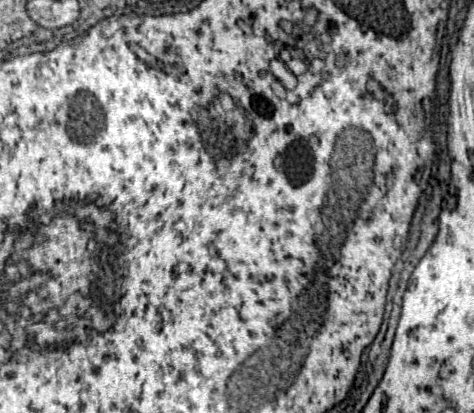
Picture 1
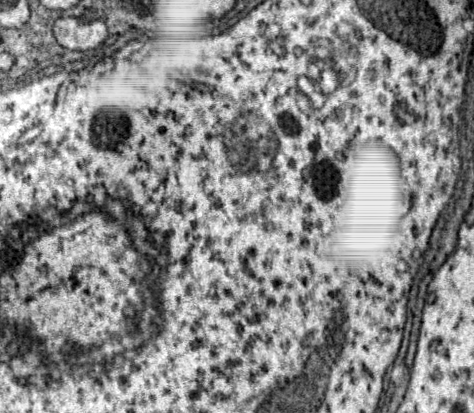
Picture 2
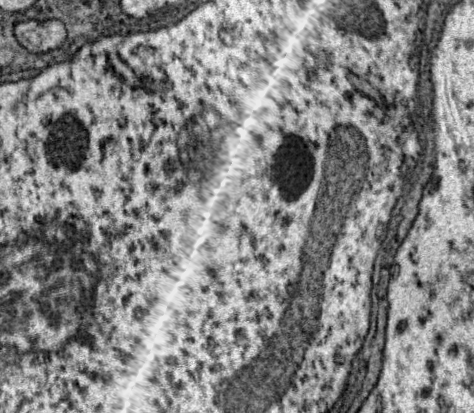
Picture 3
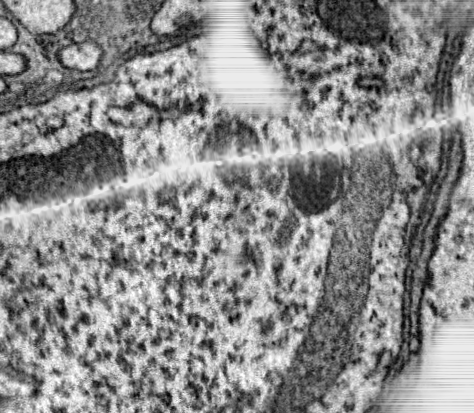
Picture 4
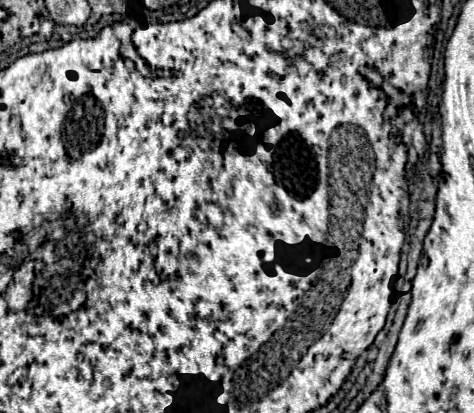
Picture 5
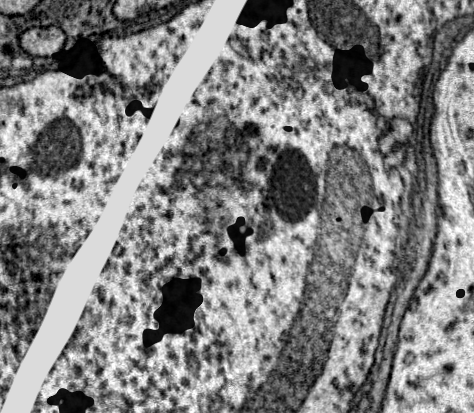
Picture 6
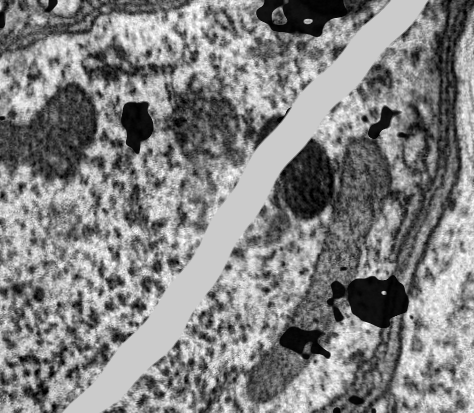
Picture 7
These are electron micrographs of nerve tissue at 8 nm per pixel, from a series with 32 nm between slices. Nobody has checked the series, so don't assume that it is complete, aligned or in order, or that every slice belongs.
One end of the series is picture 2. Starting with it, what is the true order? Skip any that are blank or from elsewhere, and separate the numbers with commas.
2, 1, 3, 5, 6, 7, 4

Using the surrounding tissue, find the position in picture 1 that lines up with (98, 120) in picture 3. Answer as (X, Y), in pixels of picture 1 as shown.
(114, 101)

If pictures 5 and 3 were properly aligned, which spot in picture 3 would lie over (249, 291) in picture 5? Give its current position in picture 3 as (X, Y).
(236, 300)

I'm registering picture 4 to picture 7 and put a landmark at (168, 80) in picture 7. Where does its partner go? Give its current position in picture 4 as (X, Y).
(197, 116)

